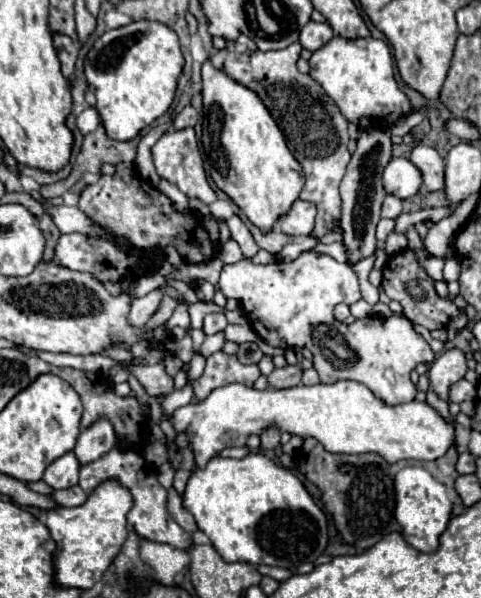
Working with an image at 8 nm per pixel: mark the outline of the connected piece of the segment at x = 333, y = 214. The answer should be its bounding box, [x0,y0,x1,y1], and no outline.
[223,34,351,238]

